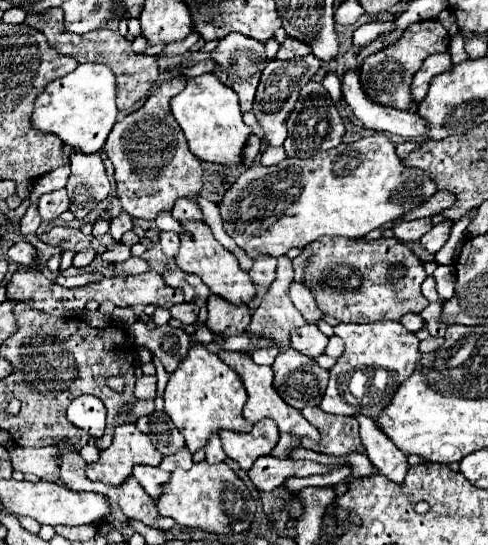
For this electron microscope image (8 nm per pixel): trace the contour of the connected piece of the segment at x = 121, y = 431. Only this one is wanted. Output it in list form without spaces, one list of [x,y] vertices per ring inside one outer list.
[[[127,422],[127,424],[119,424],[115,428],[113,442],[107,450],[101,452],[101,458],[87,466],[87,478],[99,480],[99,482],[105,482],[105,484],[121,484],[121,482],[127,480],[127,476],[131,474],[131,468],[135,464],[159,466],[159,462],[161,462],[161,454],[155,448],[155,444],[151,442],[151,438],[145,432],[139,432],[139,428],[133,422]]]

